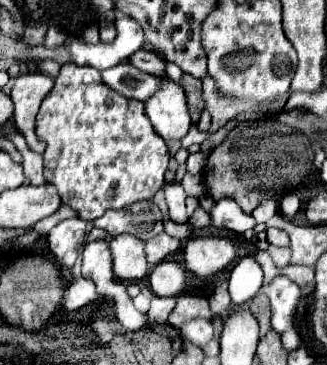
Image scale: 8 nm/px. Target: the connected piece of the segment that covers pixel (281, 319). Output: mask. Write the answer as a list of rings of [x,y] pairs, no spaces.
[[[276,277],[268,285],[262,285],[260,291],[270,299],[272,329],[276,333],[284,333],[286,329],[290,329],[298,305],[298,285],[288,277]]]

